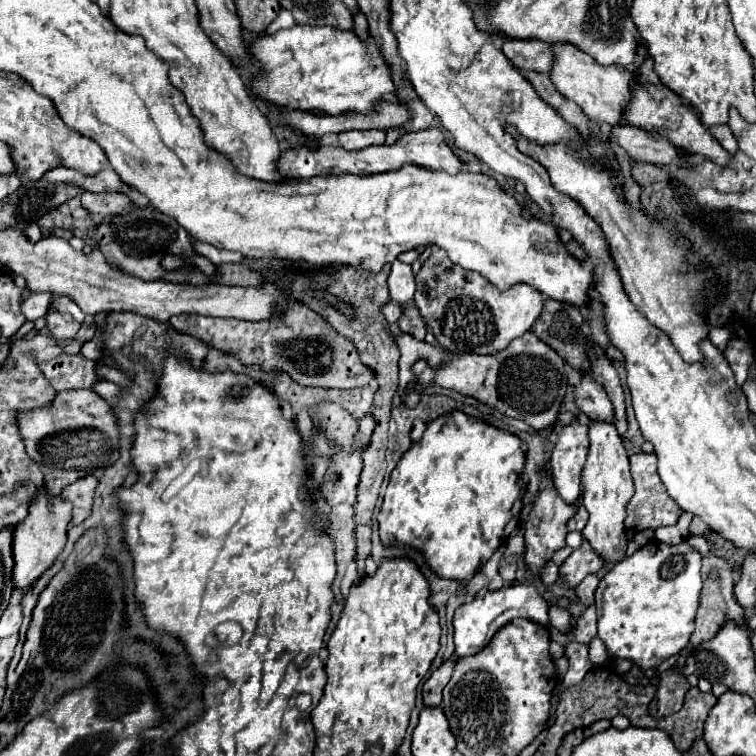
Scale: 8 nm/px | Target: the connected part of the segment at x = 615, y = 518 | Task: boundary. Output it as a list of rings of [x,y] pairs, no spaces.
[[[591,421],[589,423],[589,455],[585,469],[581,473],[581,505],[589,511],[589,523],[585,525],[583,539],[587,539],[593,549],[605,561],[621,561],[627,549],[627,535],[623,527],[625,505],[633,495],[633,479],[629,473],[629,459],[613,423]]]

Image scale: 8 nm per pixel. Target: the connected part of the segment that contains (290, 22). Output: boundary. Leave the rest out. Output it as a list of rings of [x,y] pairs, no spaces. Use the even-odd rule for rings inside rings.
[[[280,7],[276,19],[267,27],[266,33],[272,35],[276,33],[276,31],[291,28],[293,25],[295,25],[295,20],[292,13],[285,8]]]

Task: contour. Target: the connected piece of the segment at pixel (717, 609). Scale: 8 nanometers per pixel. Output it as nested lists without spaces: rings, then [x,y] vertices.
[[[713,553],[703,555],[701,575],[703,575],[703,589],[701,589],[701,601],[699,601],[699,609],[697,609],[697,617],[695,617],[695,631],[689,641],[691,647],[697,647],[703,641],[711,639],[727,619],[735,619],[741,623],[741,619],[745,617],[743,607],[737,603],[737,599],[733,599],[733,581],[735,581],[733,567],[725,559],[713,555]]]

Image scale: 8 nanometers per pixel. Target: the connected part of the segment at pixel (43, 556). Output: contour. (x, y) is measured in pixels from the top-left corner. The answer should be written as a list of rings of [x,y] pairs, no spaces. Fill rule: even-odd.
[[[41,493],[37,497],[37,503],[33,503],[29,507],[29,515],[25,517],[25,521],[21,521],[13,529],[11,549],[13,549],[15,565],[13,565],[13,577],[11,579],[13,579],[15,589],[21,589],[21,591],[29,589],[55,563],[55,559],[65,549],[69,521],[71,521],[71,503],[63,501],[61,497],[47,499],[47,495]]]

